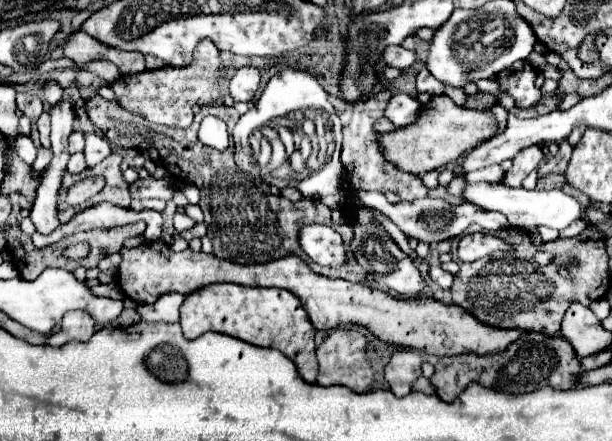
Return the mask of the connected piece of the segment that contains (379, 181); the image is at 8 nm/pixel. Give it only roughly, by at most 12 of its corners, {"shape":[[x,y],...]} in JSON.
{"shape":[[392,92],[338,112],[342,166],[354,190],[428,194],[422,178],[386,162],[374,124]]}

